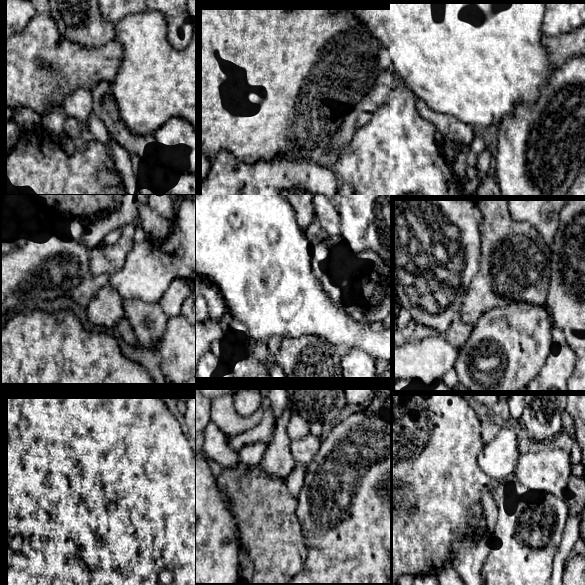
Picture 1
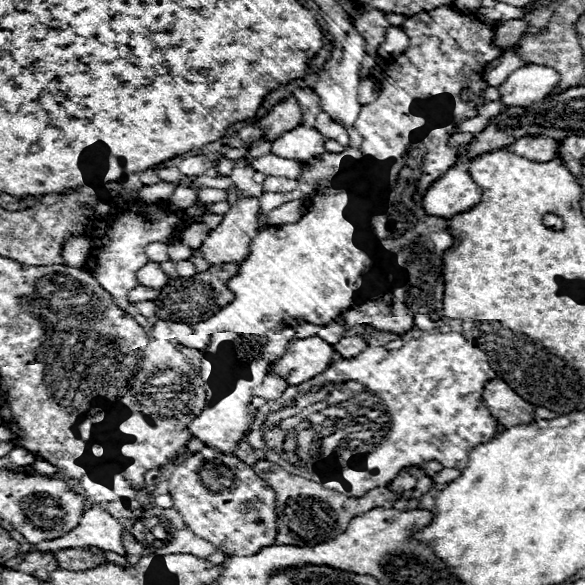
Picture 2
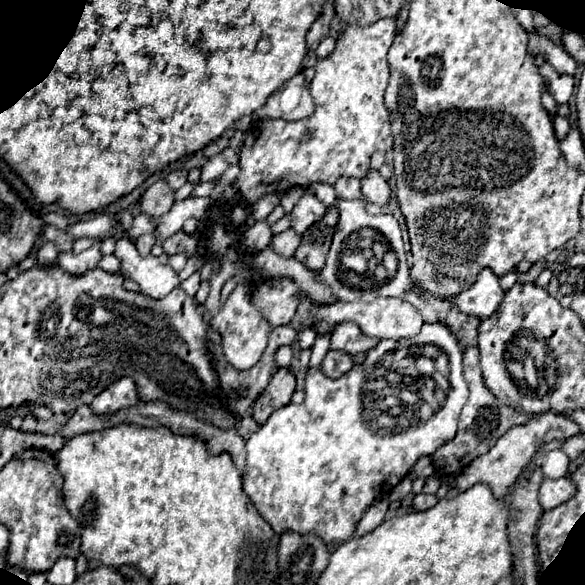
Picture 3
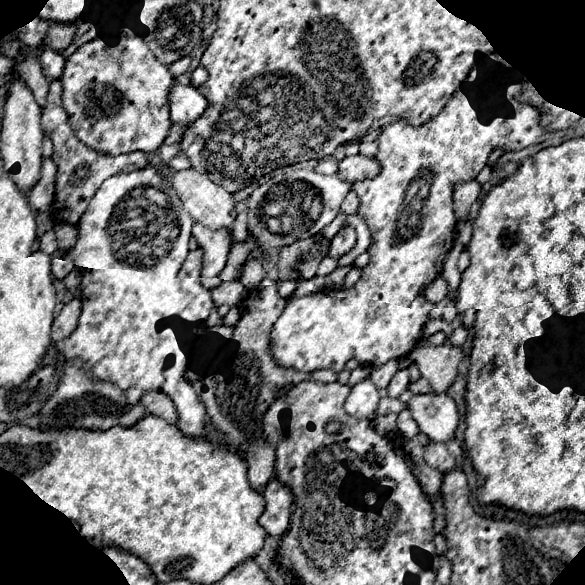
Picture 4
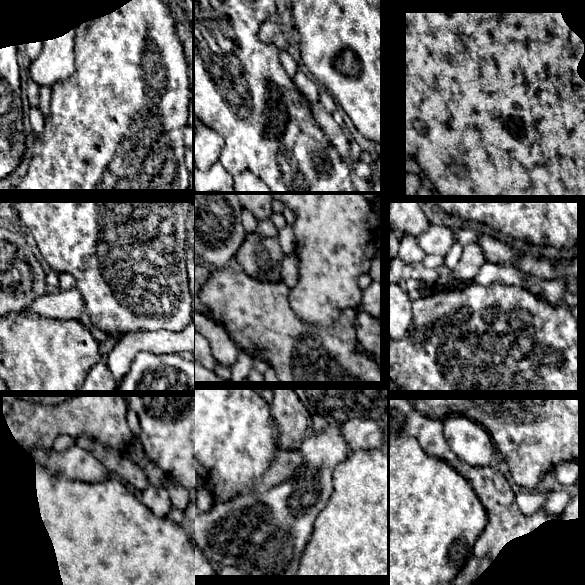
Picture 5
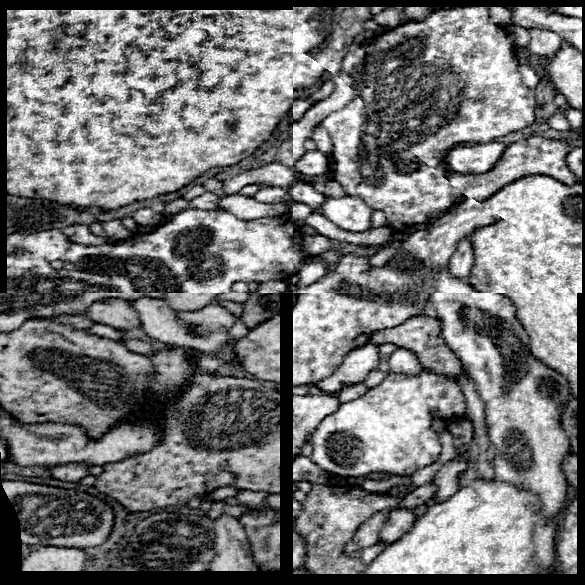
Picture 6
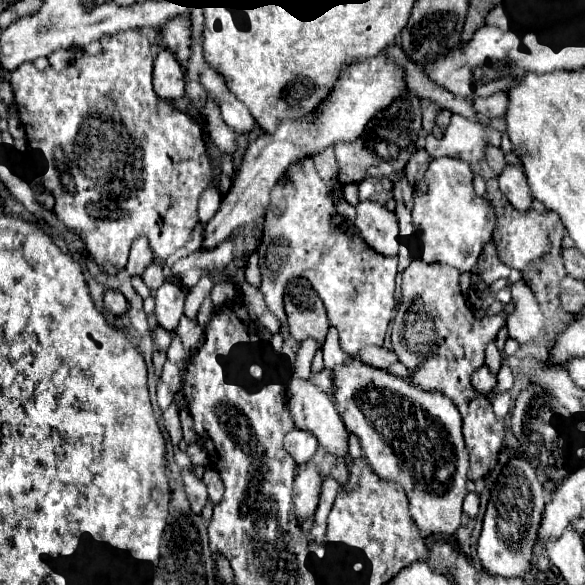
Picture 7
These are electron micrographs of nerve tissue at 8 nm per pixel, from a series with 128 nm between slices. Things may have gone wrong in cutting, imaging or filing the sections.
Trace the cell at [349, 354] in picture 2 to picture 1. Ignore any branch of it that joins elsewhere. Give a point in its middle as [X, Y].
[329, 217]

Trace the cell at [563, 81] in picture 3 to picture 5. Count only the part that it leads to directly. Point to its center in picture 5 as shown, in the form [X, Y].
[55, 64]

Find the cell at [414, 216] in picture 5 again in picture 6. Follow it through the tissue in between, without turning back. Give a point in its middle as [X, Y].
[273, 175]

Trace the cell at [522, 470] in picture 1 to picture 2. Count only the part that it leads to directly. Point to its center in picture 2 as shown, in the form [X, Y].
[96, 529]

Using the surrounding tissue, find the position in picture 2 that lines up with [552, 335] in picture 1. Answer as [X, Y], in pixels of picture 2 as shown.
[232, 539]

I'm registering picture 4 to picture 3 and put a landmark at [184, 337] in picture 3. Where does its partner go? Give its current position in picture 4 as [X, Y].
[309, 409]

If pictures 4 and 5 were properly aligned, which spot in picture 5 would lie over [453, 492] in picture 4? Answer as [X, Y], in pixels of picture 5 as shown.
[530, 262]

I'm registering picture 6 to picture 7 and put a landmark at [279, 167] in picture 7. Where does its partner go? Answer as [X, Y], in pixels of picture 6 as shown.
[423, 289]

